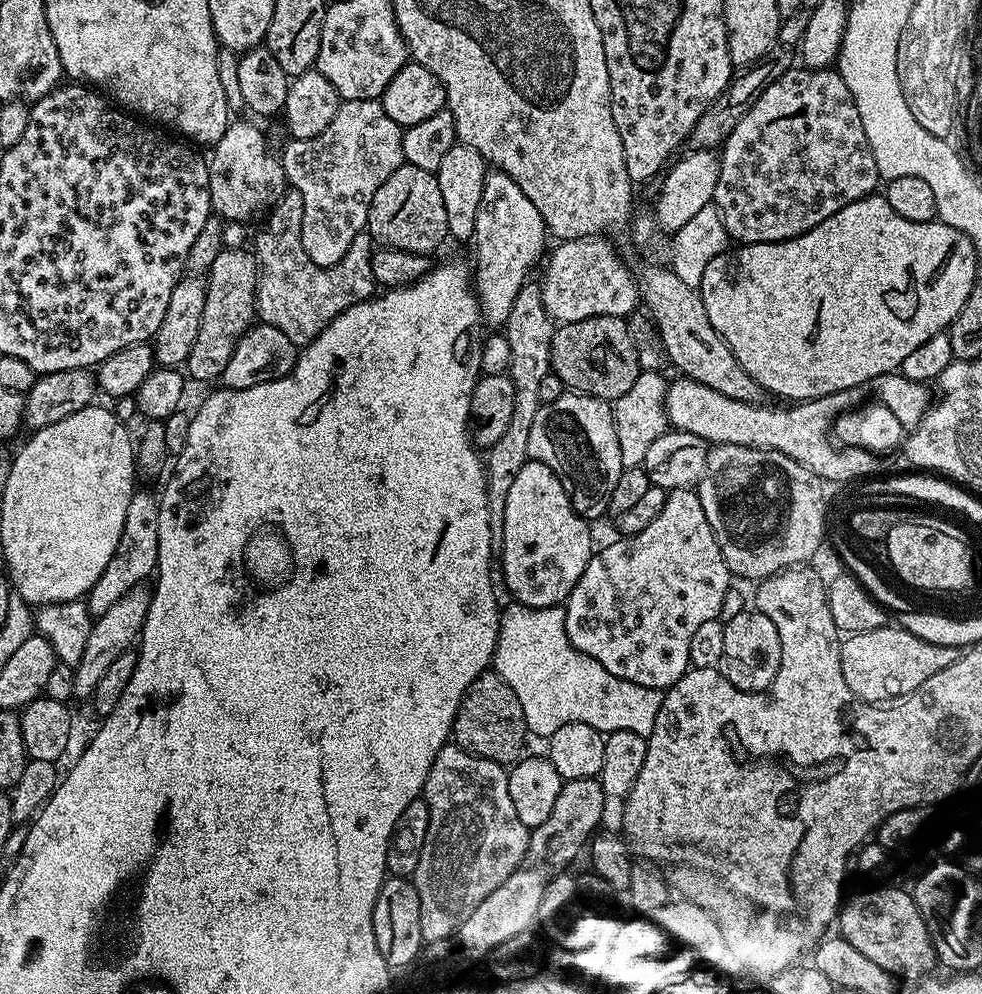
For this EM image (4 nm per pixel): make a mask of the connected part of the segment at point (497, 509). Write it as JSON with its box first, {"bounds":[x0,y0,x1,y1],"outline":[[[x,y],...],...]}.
{"bounds":[486,280,555,542],"outline":[[[530,280],[524,284],[522,290],[518,290],[518,298],[514,298],[510,318],[503,327],[510,342],[510,366],[506,374],[514,382],[514,414],[510,414],[510,426],[506,426],[506,434],[502,434],[502,438],[498,438],[498,442],[494,442],[494,446],[486,452],[488,509],[492,538],[496,542],[504,539],[506,494],[510,494],[510,485],[514,483],[514,478],[518,478],[518,470],[522,470],[522,466],[529,460],[530,426],[534,422],[534,414],[538,414],[541,406],[538,386],[542,378],[546,378],[546,374],[551,371],[550,346],[555,329],[555,323],[542,302],[541,285]]]}

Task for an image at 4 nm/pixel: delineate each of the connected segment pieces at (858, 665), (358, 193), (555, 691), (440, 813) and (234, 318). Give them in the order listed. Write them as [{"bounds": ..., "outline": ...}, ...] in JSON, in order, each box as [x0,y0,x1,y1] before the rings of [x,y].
[{"bounds":[840,626,961,704],"outline":[[[885,626],[876,630],[862,630],[845,635],[840,642],[842,678],[858,698],[872,704],[891,702],[909,696],[926,678],[934,678],[961,654],[954,646],[940,646],[923,641],[899,626]]]},{"bounds":[282,100,406,268],"outline":[[[346,100],[341,103],[330,126],[318,134],[318,138],[289,139],[282,153],[282,163],[287,183],[298,194],[302,194],[302,250],[323,268],[337,264],[350,250],[350,242],[368,226],[370,202],[378,194],[378,186],[394,174],[406,161],[402,150],[404,129],[380,105],[379,100]]]},{"bounds":[491,602,664,737],"outline":[[[515,602],[509,605],[500,614],[500,633],[491,667],[500,675],[502,682],[514,690],[518,703],[522,705],[522,714],[526,714],[526,726],[533,737],[552,736],[558,726],[566,726],[570,722],[594,726],[594,730],[605,734],[634,730],[634,734],[642,734],[644,737],[650,735],[654,730],[654,718],[658,718],[658,710],[662,710],[664,692],[661,689],[638,686],[626,678],[618,678],[610,674],[602,662],[594,662],[594,658],[582,654],[582,650],[575,648],[566,634],[563,607],[531,608]]]},{"bounds":[414,742,530,942],"outline":[[[449,742],[438,750],[426,782],[422,798],[430,810],[430,830],[426,830],[426,842],[422,846],[422,858],[418,858],[414,883],[418,890],[418,902],[422,910],[422,938],[425,942],[441,940],[449,936],[455,928],[462,926],[466,918],[522,862],[530,829],[522,826],[514,802],[510,802],[510,786],[505,765],[478,758],[462,750],[455,742]]]},{"bounds":[186,248,258,381],"outline":[[[225,248],[214,258],[206,273],[206,306],[202,306],[202,326],[198,326],[198,338],[190,346],[186,372],[196,380],[217,381],[234,354],[234,346],[246,334],[257,319],[256,277],[258,261],[251,251],[244,248]]]}]

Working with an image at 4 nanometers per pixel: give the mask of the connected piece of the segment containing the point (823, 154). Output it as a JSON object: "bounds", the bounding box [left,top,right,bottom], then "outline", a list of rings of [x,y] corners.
{"bounds":[712,66,882,244],"outline":[[[793,66],[782,78],[767,84],[746,110],[742,122],[734,126],[718,155],[718,186],[712,198],[729,237],[740,244],[778,242],[808,232],[818,222],[826,222],[830,214],[850,206],[850,202],[873,195],[882,180],[858,106],[839,71],[831,67]]]}

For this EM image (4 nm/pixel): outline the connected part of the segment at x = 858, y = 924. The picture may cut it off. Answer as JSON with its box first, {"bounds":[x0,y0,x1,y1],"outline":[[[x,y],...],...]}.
{"bounds":[838,886,937,978],"outline":[[[872,886],[867,889],[869,892],[860,892],[857,896],[852,897],[849,895],[843,901],[838,913],[838,932],[846,942],[850,942],[850,946],[855,946],[861,954],[866,954],[866,958],[878,962],[878,966],[882,966],[882,970],[892,973],[893,976],[897,978],[903,978],[903,976],[924,978],[931,973],[928,971],[932,967],[937,967],[936,947],[932,944],[932,935],[928,932],[928,927],[918,910],[918,906],[912,900],[911,891],[904,889],[903,892],[902,889],[896,887]]]}

